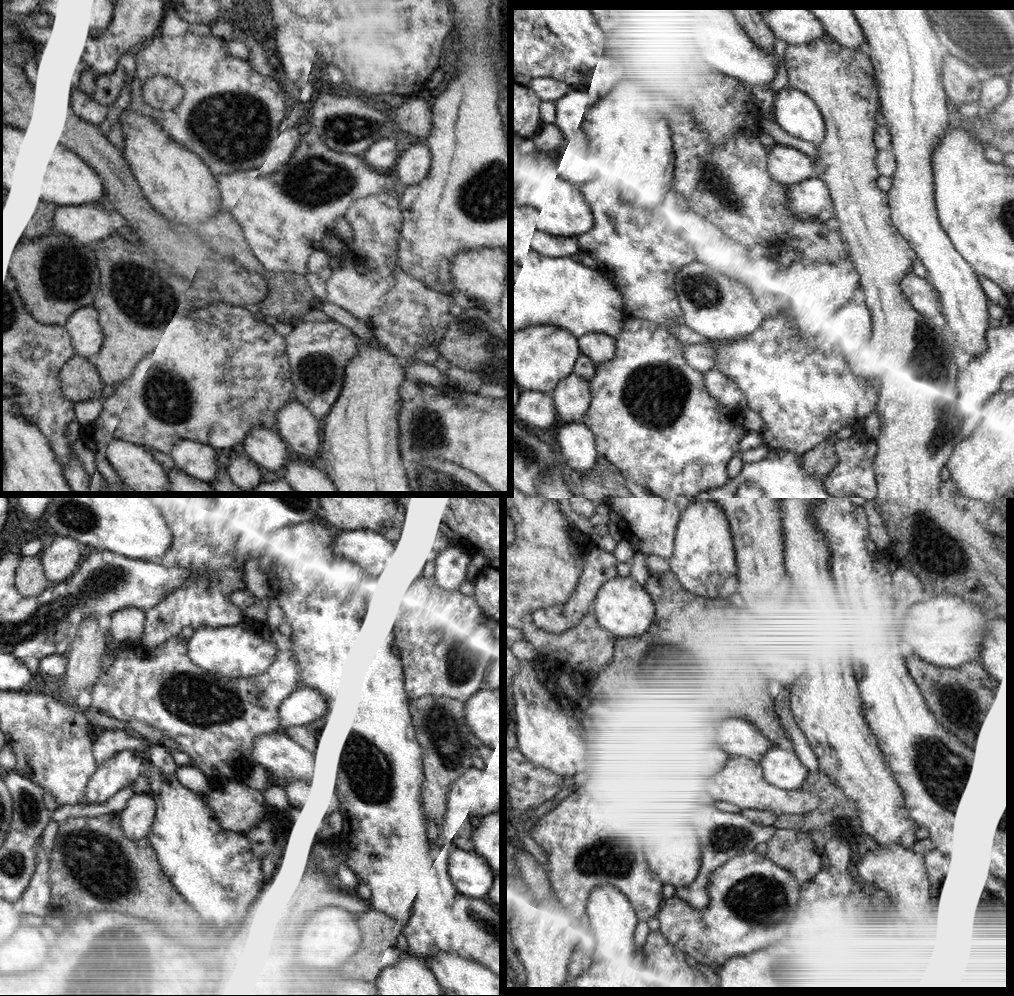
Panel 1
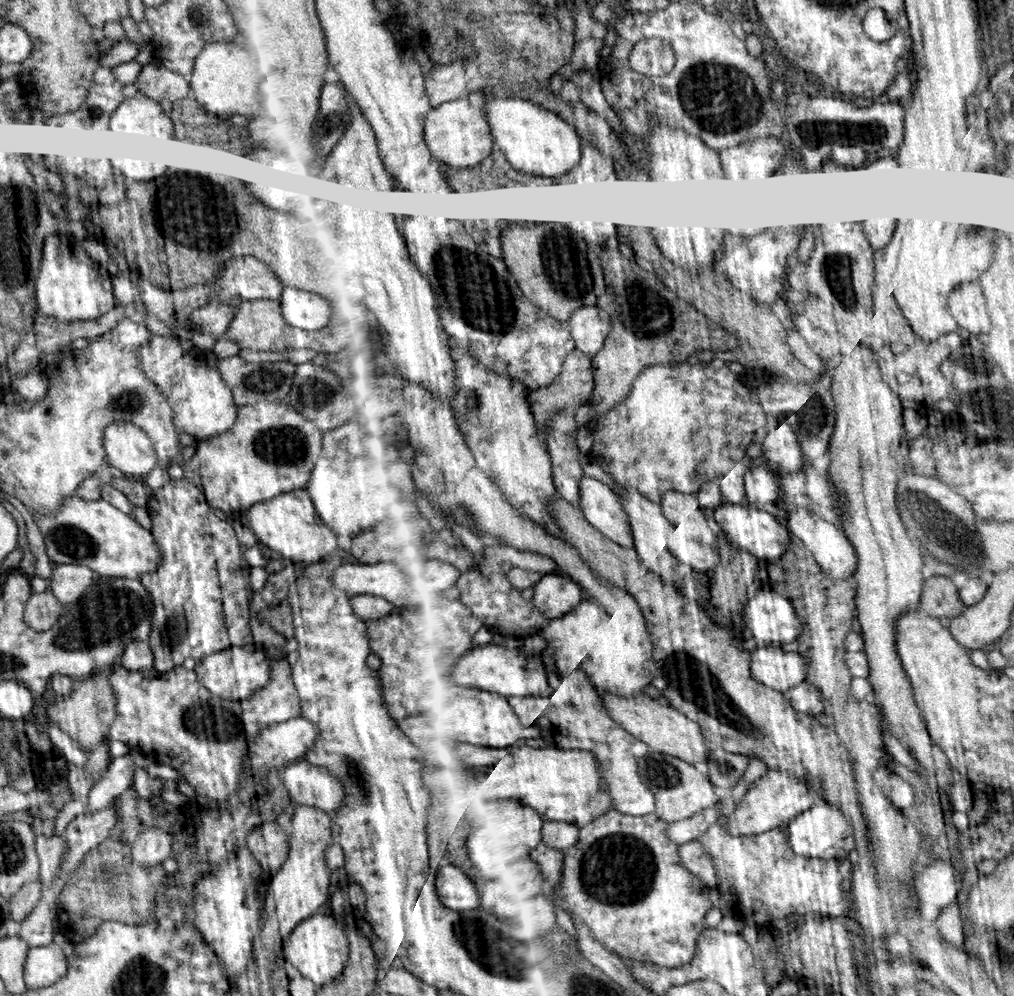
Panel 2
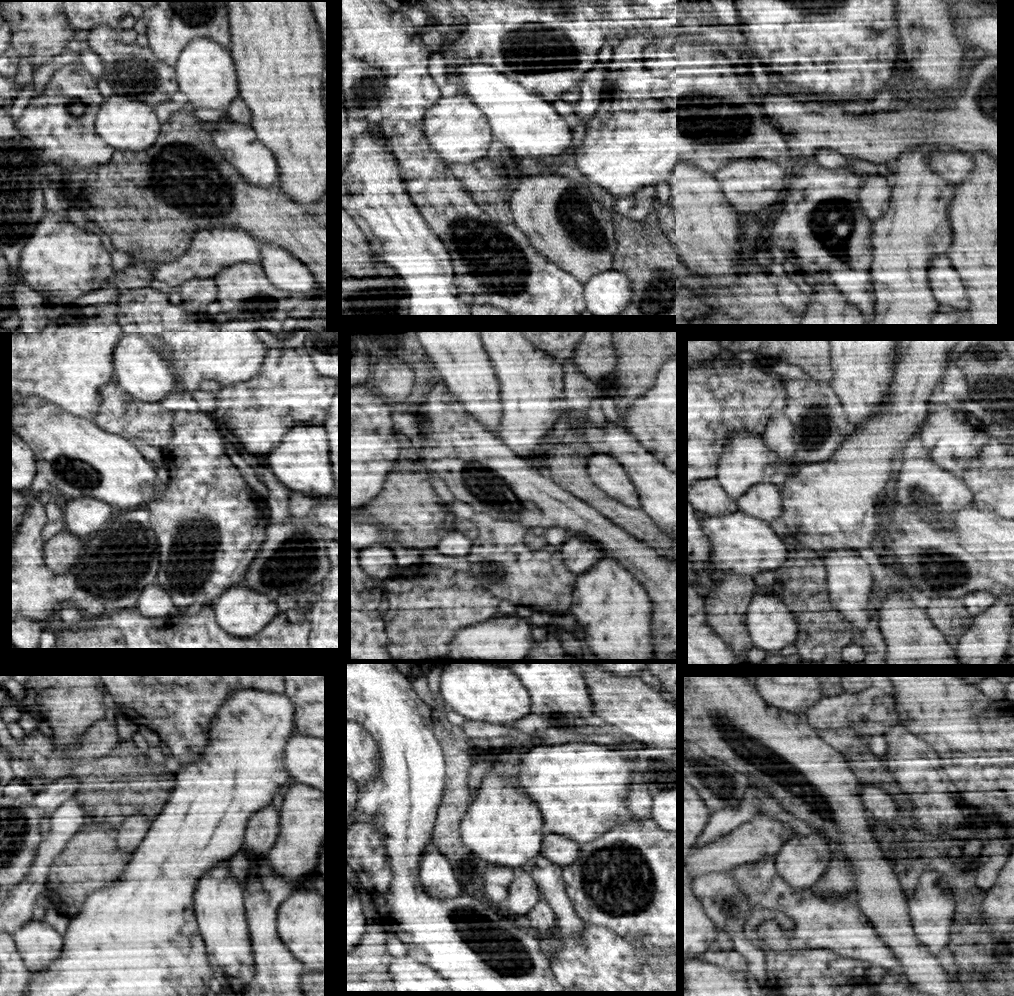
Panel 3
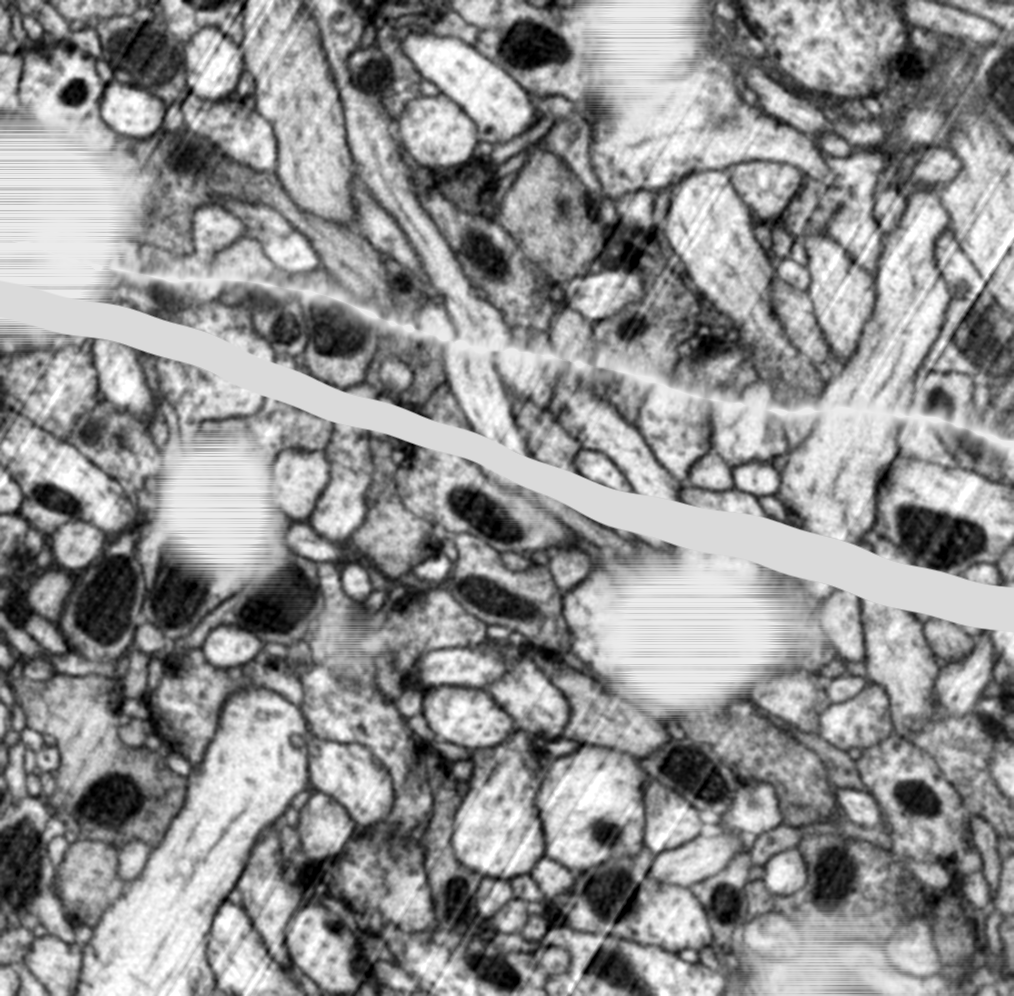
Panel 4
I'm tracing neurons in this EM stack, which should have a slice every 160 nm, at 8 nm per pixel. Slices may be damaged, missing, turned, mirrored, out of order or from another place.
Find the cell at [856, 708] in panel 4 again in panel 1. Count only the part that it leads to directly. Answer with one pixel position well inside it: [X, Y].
[810, 199]

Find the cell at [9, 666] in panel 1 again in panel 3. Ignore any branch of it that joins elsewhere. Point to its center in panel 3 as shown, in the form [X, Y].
[24, 634]

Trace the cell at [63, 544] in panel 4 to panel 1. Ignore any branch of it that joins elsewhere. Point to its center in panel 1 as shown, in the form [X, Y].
[61, 559]

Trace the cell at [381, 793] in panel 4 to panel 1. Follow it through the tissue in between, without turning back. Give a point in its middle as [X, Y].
[276, 751]

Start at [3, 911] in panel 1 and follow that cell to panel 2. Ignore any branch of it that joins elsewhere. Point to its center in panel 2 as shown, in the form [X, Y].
[9, 956]

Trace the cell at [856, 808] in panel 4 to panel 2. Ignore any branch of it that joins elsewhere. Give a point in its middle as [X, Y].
[899, 793]

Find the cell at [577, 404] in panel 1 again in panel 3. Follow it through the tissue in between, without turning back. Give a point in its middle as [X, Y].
[523, 894]

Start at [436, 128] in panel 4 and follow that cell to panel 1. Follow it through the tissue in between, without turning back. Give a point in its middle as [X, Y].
[946, 631]

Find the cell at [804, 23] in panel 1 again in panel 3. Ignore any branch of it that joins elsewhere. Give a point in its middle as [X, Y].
[741, 546]

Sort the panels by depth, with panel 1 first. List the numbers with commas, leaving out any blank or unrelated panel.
1, 2, 3, 4

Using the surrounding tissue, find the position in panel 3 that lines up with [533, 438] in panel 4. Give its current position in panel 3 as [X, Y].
[533, 441]

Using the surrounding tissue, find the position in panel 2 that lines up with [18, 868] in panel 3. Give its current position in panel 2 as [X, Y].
[26, 892]

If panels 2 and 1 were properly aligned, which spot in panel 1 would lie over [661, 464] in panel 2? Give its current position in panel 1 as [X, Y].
[177, 417]

